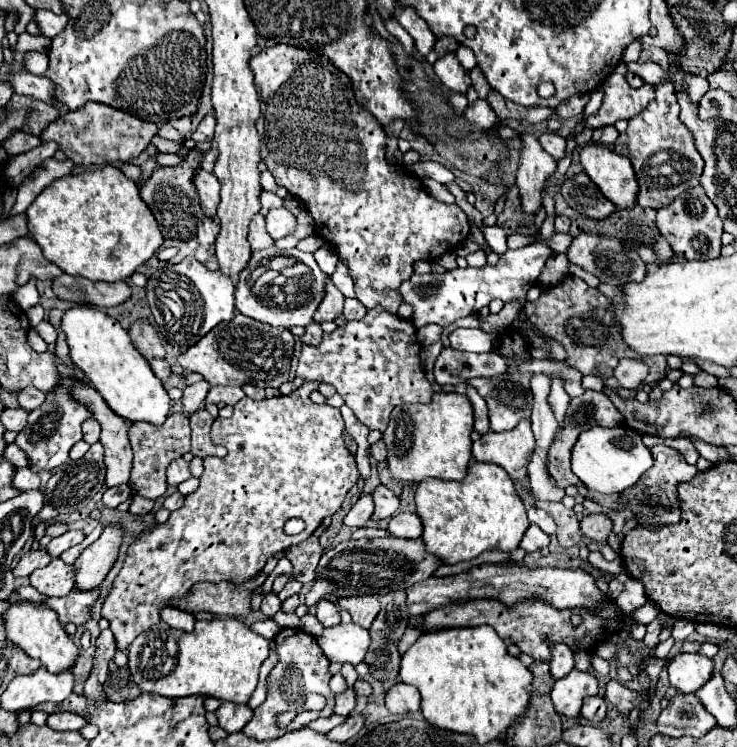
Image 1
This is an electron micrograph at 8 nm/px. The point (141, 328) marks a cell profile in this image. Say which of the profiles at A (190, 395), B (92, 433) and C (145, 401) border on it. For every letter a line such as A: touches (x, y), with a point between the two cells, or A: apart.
A: apart
B: apart
C: touches (134, 346)

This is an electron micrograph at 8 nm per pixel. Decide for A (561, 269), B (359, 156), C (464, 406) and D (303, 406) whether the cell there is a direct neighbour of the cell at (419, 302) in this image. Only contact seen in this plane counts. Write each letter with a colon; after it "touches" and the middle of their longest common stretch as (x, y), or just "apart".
A: touches (544, 267)
B: touches (400, 285)
C: apart
D: apart

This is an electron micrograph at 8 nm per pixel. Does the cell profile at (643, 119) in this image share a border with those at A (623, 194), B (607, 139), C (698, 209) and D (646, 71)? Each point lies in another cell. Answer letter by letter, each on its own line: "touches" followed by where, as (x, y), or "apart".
A: touches (632, 168)
B: touches (615, 140)
C: touches (677, 196)
D: touches (661, 82)

